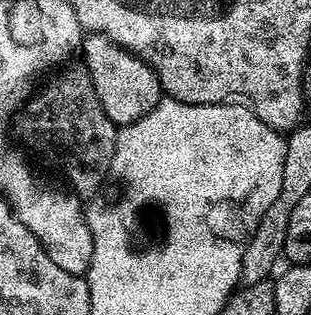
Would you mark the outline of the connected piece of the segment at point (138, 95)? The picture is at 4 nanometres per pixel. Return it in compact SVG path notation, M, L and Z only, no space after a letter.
M90 33L81 42L82 56L86 61L86 73L94 85L98 101L106 115L118 126L128 126L146 116L162 98L160 82L147 63L141 61L135 52L127 51L105 35Z

